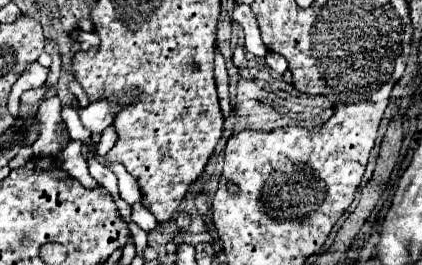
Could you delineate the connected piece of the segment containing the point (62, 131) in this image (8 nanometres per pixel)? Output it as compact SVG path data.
M49 96L39 104L37 120L39 120L39 138L33 142L35 156L55 158L65 142L69 142L69 134L65 122L59 114L61 102L57 96Z

